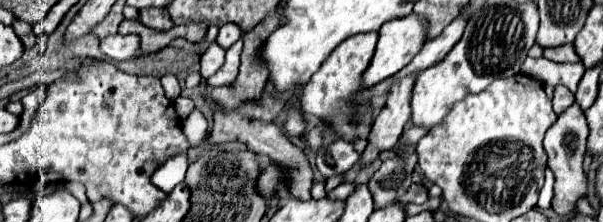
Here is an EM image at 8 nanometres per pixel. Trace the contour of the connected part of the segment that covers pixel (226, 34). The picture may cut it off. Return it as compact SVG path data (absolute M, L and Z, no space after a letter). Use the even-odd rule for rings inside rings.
M225 23L221 29L219 29L219 35L217 35L217 43L223 47L223 49L229 49L237 39L241 39L243 31L237 23Z

